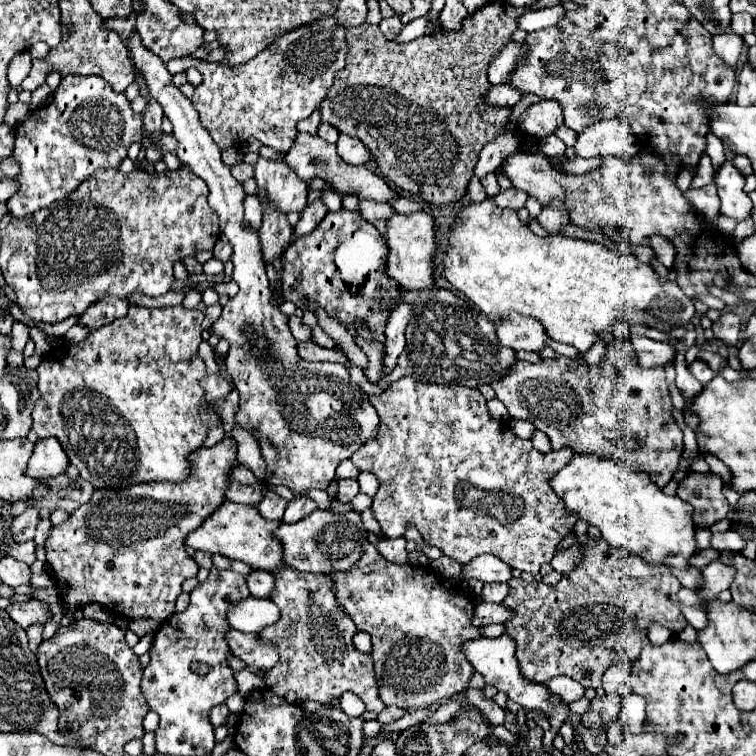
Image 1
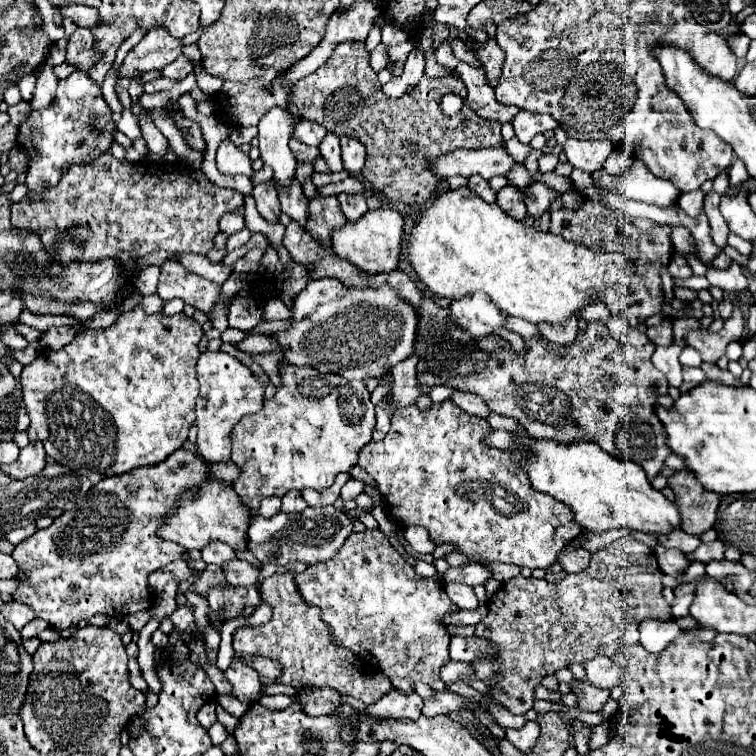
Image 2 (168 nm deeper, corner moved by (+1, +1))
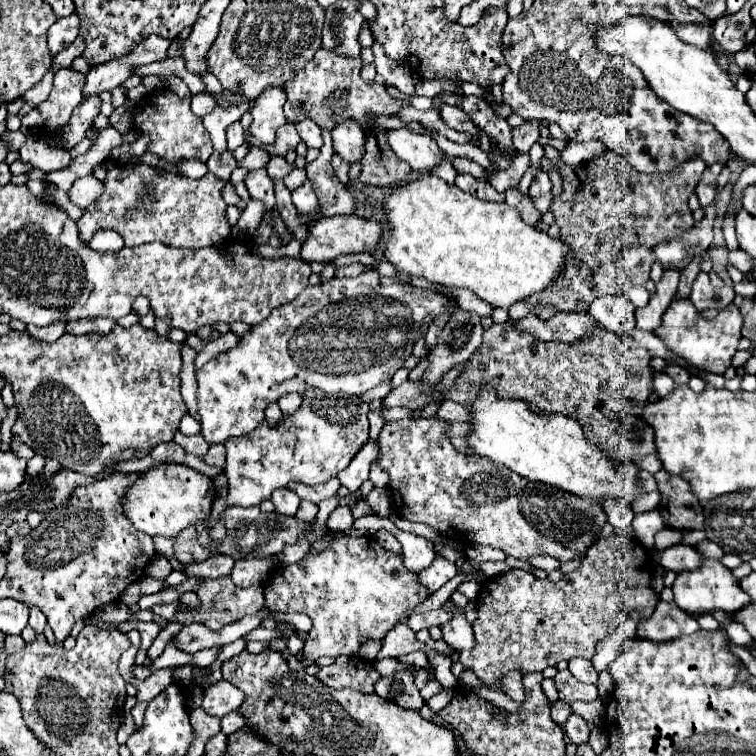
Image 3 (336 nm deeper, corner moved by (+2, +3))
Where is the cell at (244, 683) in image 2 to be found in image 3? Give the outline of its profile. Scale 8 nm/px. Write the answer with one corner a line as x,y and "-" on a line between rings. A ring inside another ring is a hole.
219,680
211,688
205,690
205,698
203,698
201,708
211,716
223,718
231,710
239,708
241,702
243,702
241,690
237,690
237,686
233,686
231,682

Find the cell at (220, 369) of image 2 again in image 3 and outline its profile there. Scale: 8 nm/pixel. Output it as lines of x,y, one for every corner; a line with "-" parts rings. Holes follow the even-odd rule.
375,270
355,278
335,276
317,286
307,286
293,302
279,306
267,320
241,336
239,346
219,354
197,370
197,412
203,420
203,438
209,444
221,444
231,436
249,434
263,422
267,404
277,402
287,392
303,394
305,388
317,386
327,394
363,394
383,382
389,384
393,374
411,356
415,342
425,336
427,326
445,310
459,310
455,296
413,288
397,278
383,278

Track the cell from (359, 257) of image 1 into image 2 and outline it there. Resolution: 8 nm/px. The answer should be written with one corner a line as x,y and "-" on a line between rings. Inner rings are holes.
334,196
310,198
308,222
304,228
316,240
324,240
326,244
330,244
330,232
334,228
340,228
342,224
346,224
346,218
342,216
342,212
338,208
338,200

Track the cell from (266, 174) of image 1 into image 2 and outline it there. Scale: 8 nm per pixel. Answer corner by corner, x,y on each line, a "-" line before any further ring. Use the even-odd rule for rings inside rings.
270,108
258,122
260,158
274,168
274,184
288,186
296,174
296,160
288,148
294,132
294,118
284,108

